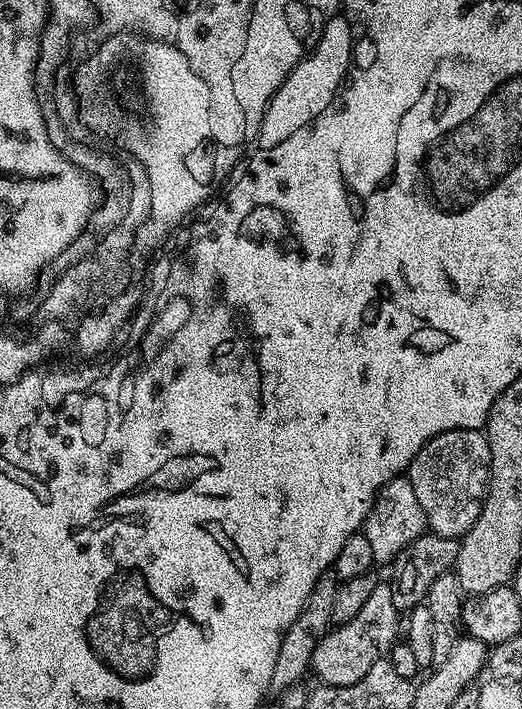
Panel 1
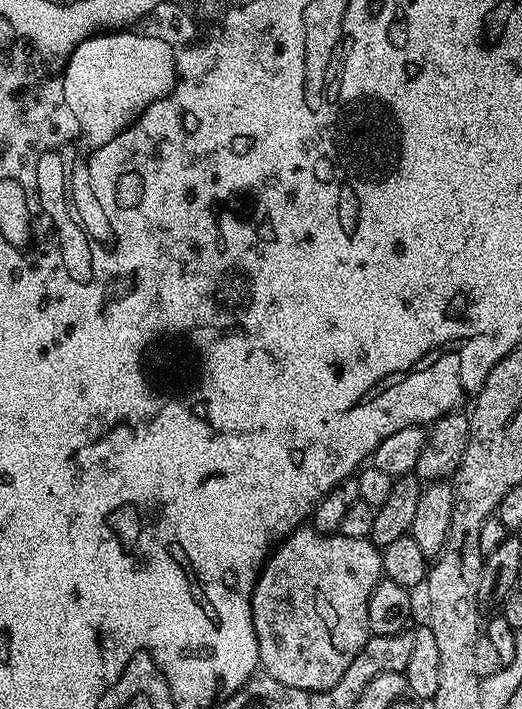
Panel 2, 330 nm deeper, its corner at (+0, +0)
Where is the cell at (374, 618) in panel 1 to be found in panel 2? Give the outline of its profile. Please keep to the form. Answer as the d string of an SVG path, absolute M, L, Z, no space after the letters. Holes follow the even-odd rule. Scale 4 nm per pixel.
M311 526L295 528L285 536L264 561L260 577L252 591L252 621L258 638L259 667L263 675L278 678L298 690L330 690L350 662L358 658L369 638L368 607L374 586L384 576L381 549L368 538L346 538L331 532L320 532Z

